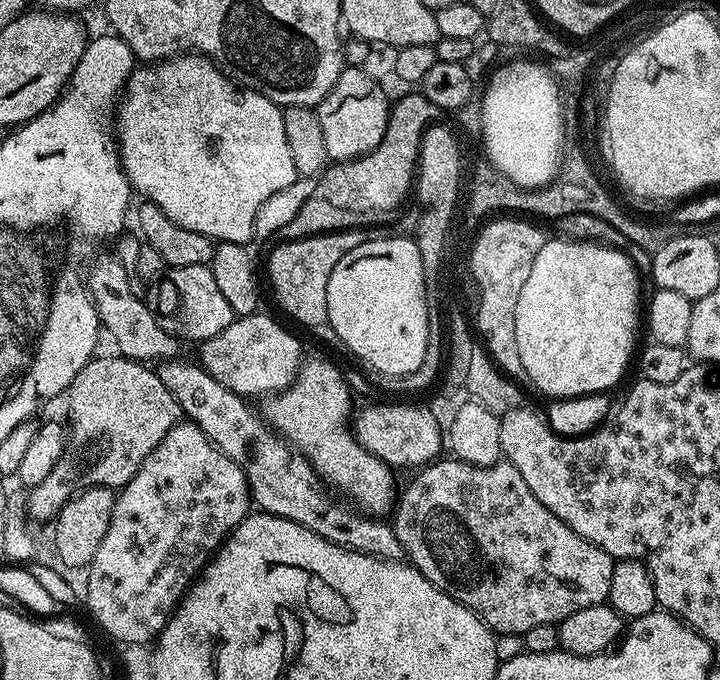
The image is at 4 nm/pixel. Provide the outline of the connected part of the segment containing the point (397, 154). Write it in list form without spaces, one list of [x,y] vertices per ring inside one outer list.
[[[423,94],[416,96],[404,96],[400,101],[393,103],[390,108],[386,134],[380,145],[373,152],[364,156],[358,156],[355,160],[342,160],[333,163],[320,173],[316,181],[318,194],[338,206],[344,208],[356,208],[356,210],[370,210],[370,208],[384,208],[390,210],[392,205],[407,194],[407,190],[414,177],[417,175],[417,161],[420,159],[420,139],[424,131],[438,116],[438,109],[431,104]]]

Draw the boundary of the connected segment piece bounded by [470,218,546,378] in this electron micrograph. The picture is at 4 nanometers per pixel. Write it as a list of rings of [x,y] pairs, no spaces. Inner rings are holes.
[[[492,218],[489,219],[488,225],[485,226],[484,229],[481,230],[480,233],[476,236],[476,241],[471,241],[472,248],[472,257],[473,263],[475,264],[476,276],[480,279],[480,284],[483,284],[484,288],[484,303],[483,307],[480,311],[480,319],[474,322],[474,328],[480,331],[480,336],[482,339],[483,347],[487,349],[488,355],[492,357],[493,362],[496,364],[496,367],[504,373],[505,376],[511,378],[520,378],[524,376],[524,367],[522,366],[522,358],[518,355],[518,337],[514,335],[514,310],[518,310],[518,294],[522,294],[522,286],[526,286],[526,277],[530,274],[530,270],[534,266],[534,258],[538,258],[538,250],[542,250],[542,246],[544,245],[544,241],[546,239],[546,233],[543,232],[540,228],[535,228],[534,225],[531,224],[531,219],[522,218],[526,220],[498,220],[502,218]]]

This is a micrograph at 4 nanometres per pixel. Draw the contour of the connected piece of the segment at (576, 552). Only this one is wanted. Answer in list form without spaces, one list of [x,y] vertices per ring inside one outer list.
[[[455,458],[444,459],[437,459],[423,467],[401,498],[399,495],[398,503],[394,508],[394,517],[396,516],[394,527],[398,534],[398,542],[402,542],[404,547],[404,556],[410,561],[412,567],[418,569],[434,587],[450,594],[458,602],[465,604],[472,612],[477,612],[484,619],[485,624],[496,634],[501,632],[523,634],[526,630],[530,630],[530,626],[559,625],[560,621],[566,619],[570,614],[574,614],[574,610],[586,610],[586,606],[603,604],[607,601],[610,590],[610,574],[614,563],[612,556],[606,554],[606,550],[586,542],[586,538],[574,534],[574,530],[570,530],[570,526],[566,526],[566,522],[562,522],[562,518],[550,514],[550,510],[546,510],[546,506],[542,506],[542,502],[538,502],[538,498],[534,498],[530,486],[526,486],[522,474],[518,474],[518,470],[514,470],[512,464],[501,462],[483,468]]]

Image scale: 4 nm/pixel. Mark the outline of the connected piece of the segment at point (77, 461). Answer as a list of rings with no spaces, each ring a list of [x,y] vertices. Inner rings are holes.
[[[111,354],[112,356],[100,356],[89,360],[82,370],[74,378],[74,382],[68,387],[66,399],[68,399],[68,416],[72,419],[72,428],[67,429],[66,443],[62,458],[34,486],[28,493],[27,515],[36,520],[55,521],[56,515],[70,502],[79,492],[85,492],[88,488],[110,488],[119,490],[138,474],[142,462],[166,438],[166,434],[175,424],[181,423],[182,413],[174,394],[162,386],[162,378],[159,371],[152,372],[147,363],[139,360],[127,360],[125,356]]]

